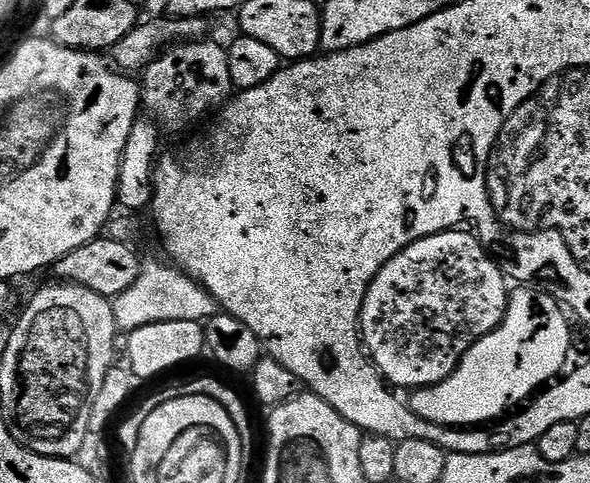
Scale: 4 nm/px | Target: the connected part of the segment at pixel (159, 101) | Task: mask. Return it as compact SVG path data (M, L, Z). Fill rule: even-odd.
M209 40L183 41L171 45L145 70L143 74L143 109L144 112L149 112L146 114L156 121L162 130L170 129L173 133L181 133L184 129L191 128L200 117L220 110L230 100L234 87L229 70L229 54L224 44L216 45L215 42Z

